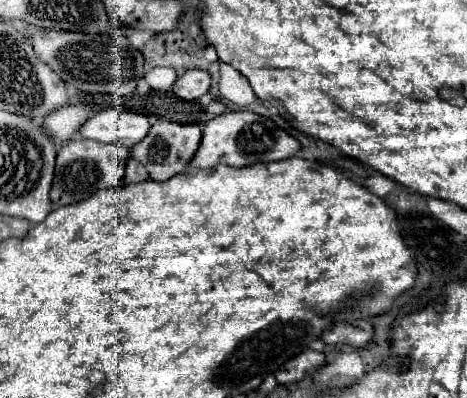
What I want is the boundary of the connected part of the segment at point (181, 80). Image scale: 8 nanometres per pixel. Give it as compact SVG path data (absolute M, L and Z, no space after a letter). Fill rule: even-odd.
M190 69L182 73L174 83L174 95L182 101L196 101L210 89L210 75L200 69Z

